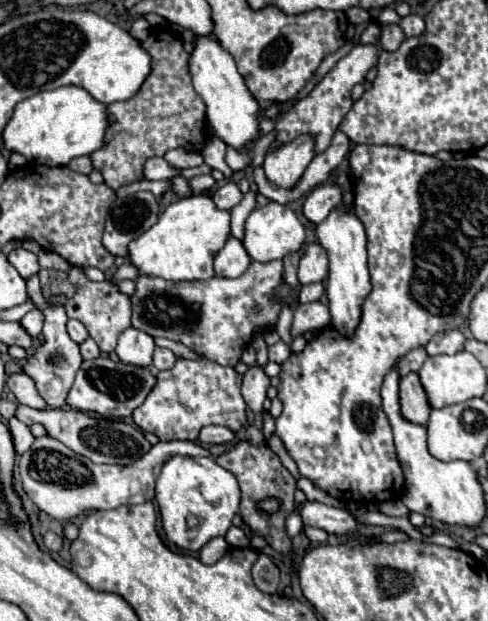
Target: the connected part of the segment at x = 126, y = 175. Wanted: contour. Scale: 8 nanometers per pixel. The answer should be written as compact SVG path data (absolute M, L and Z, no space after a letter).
M154 28L142 46L152 56L152 74L134 98L108 106L112 124L106 132L104 146L90 154L94 168L102 172L104 182L114 190L142 180L144 162L148 158L164 156L172 148L200 152L208 140L206 104L192 88L188 68L190 54L184 50L180 38L164 28Z

